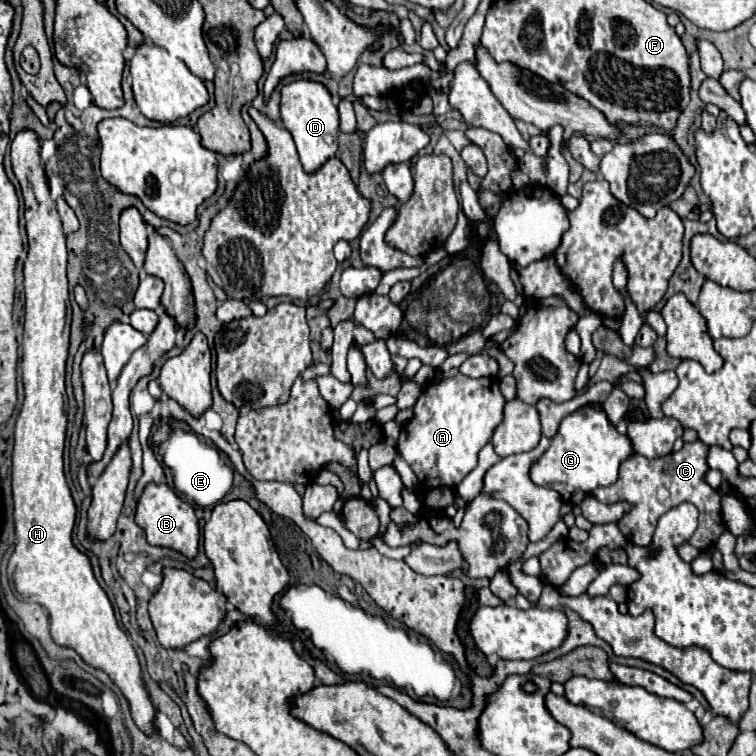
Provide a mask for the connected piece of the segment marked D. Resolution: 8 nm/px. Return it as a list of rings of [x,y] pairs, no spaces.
[[[296,79],[282,87],[280,91],[280,115],[284,127],[294,137],[300,161],[306,171],[316,171],[326,159],[334,157],[338,145],[338,107],[332,103],[332,97],[324,83],[310,79]]]

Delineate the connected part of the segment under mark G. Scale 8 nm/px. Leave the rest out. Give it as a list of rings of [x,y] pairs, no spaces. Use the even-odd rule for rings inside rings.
[[[584,405],[572,415],[564,417],[558,433],[552,437],[546,453],[532,463],[530,479],[536,485],[554,489],[568,505],[578,505],[596,487],[612,485],[618,477],[620,463],[632,455],[632,443],[626,435],[620,435],[606,419],[604,409],[598,405]]]

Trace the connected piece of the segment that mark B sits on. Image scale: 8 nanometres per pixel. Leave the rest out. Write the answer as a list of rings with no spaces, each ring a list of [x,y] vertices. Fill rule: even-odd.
[[[148,483],[144,487],[136,507],[136,523],[144,529],[150,545],[170,547],[186,555],[188,559],[192,559],[198,551],[200,529],[198,529],[198,519],[194,515],[194,507],[182,497],[178,497],[166,483]]]

